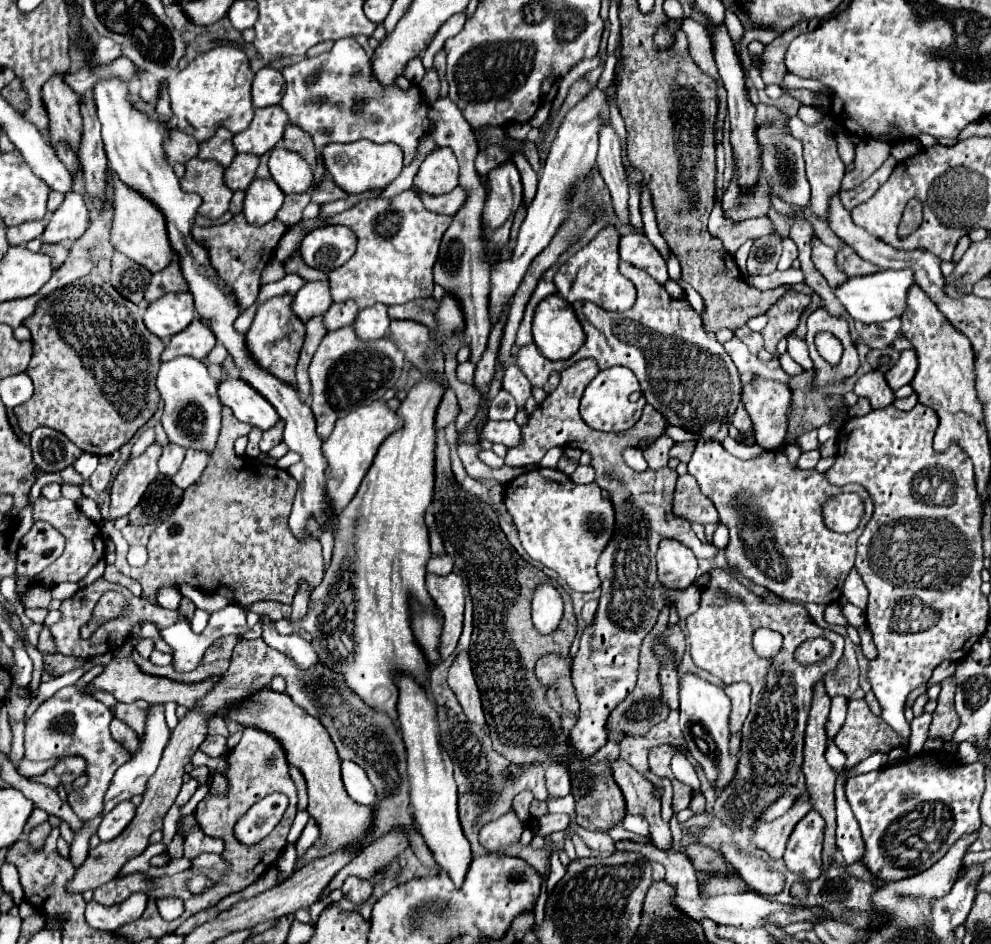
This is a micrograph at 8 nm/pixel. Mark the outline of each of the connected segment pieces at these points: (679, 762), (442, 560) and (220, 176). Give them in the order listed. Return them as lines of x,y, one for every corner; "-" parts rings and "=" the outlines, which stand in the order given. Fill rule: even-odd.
674,756
674,760
672,760
672,770
674,770
674,776
676,776
680,782
692,786
692,790
700,790
700,778
698,778
698,774
696,774
696,770
694,770
694,766
690,764
688,758
684,758
684,756
=
432,556
426,570
428,570
428,574
446,576
452,572
452,558
450,556
=
188,160
180,186
186,192
196,192
202,196
202,204
198,208
200,216
220,218
228,212
232,190
224,184
224,168
214,160

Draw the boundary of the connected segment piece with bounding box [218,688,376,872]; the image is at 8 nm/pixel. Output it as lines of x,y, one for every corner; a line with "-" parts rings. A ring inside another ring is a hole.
260,688
256,694
240,702
236,708
234,706
222,708
218,716
230,718
242,726
260,728
268,734
274,734
282,742
288,762
296,766
308,782
308,798
310,798
308,812
318,822
322,836
316,840
316,844
310,850
306,850
306,854
298,856
294,872
304,868
312,860
320,860
340,848
348,848
348,844
356,846
368,840
374,828
374,816
376,816
374,808
356,804
348,796
348,792
344,792
344,784
340,776
340,758
336,754
336,746
316,716
310,716
304,708
296,706
296,702
292,702
292,698
286,692
280,694
270,688

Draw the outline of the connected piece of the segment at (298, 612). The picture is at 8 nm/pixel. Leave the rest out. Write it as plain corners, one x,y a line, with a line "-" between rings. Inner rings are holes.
302,582
298,594
294,596
294,602
292,602
292,616
290,616
290,622
296,622
296,620
302,620
302,616
308,612
308,598
310,598
310,590
308,590
308,584

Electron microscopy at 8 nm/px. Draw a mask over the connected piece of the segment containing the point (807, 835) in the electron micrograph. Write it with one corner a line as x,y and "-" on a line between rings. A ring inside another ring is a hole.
812,810
792,830
784,862
790,872
796,872
804,882
812,882
822,874
822,842
824,820

